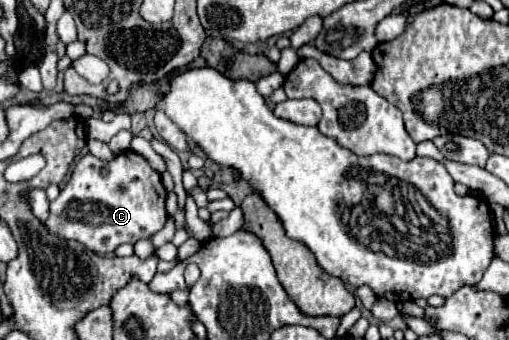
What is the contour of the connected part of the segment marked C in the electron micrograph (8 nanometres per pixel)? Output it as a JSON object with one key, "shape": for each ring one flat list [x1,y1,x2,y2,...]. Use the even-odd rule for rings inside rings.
{"shape":[[133,151,119,153,111,161,103,161,91,153,83,155,59,197,51,203,51,217,45,227,61,239,75,239,87,249,107,255,121,243,135,243,163,229,167,221,167,191,161,175]]}

